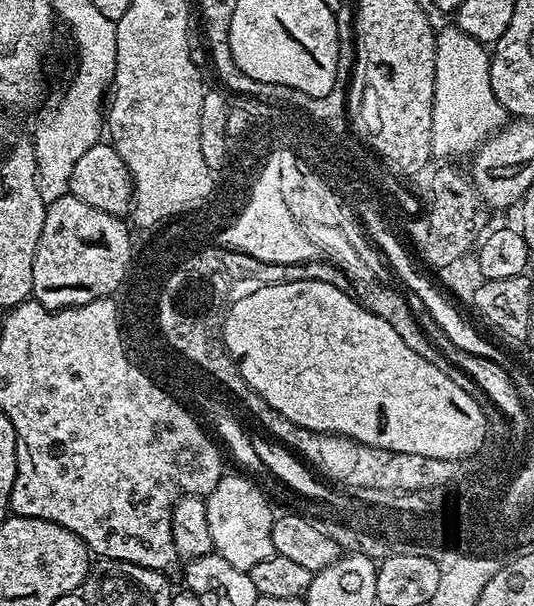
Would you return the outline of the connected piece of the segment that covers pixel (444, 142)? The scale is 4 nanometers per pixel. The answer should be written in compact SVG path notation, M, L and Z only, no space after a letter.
M456 24L436 31L435 96L433 97L433 158L445 160L448 154L472 155L507 121L505 110L491 92L490 51L479 40L467 36Z

